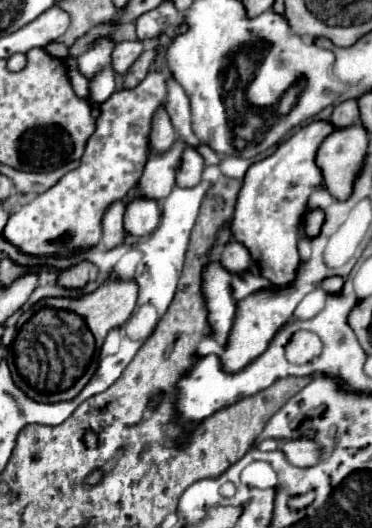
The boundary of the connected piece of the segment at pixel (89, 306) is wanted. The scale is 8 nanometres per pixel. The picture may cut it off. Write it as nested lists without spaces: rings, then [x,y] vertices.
[[[114,280],[114,282],[102,284],[96,292],[86,294],[86,296],[82,296],[82,298],[46,298],[46,300],[41,300],[30,310],[24,312],[19,318],[16,328],[20,330],[20,328],[22,328],[38,310],[42,310],[44,306],[54,308],[54,310],[70,310],[70,312],[78,314],[80,318],[84,318],[88,330],[92,332],[92,336],[94,336],[94,340],[96,340],[96,350],[98,350],[98,348],[102,346],[102,342],[104,342],[108,330],[114,328],[114,326],[122,326],[122,324],[130,318],[130,314],[132,314],[132,310],[134,310],[134,304],[136,304],[136,296],[138,296],[138,286],[134,286],[134,282],[118,282],[118,280]]]

